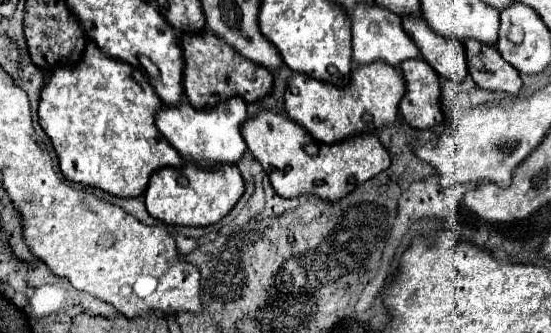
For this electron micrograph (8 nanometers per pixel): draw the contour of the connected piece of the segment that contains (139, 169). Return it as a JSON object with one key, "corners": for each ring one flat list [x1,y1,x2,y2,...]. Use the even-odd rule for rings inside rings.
{"corners":[[89,43,77,65,57,67,49,83,43,87,39,103,39,125,49,135,59,157,61,173,67,181,97,187,121,199,133,199,145,193,149,177,155,171,163,167,183,167,179,153,163,139,163,135,155,127,155,117,161,107,161,99,157,97,141,69,101,55,101,51,93,43]]}

